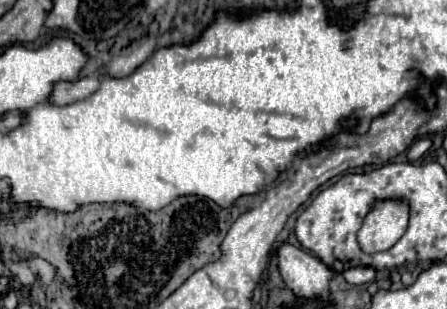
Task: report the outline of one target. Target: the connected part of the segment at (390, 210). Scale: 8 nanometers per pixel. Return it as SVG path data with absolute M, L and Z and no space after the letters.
M380 201L364 219L358 231L358 243L364 253L388 251L408 227L408 209L404 201Z

